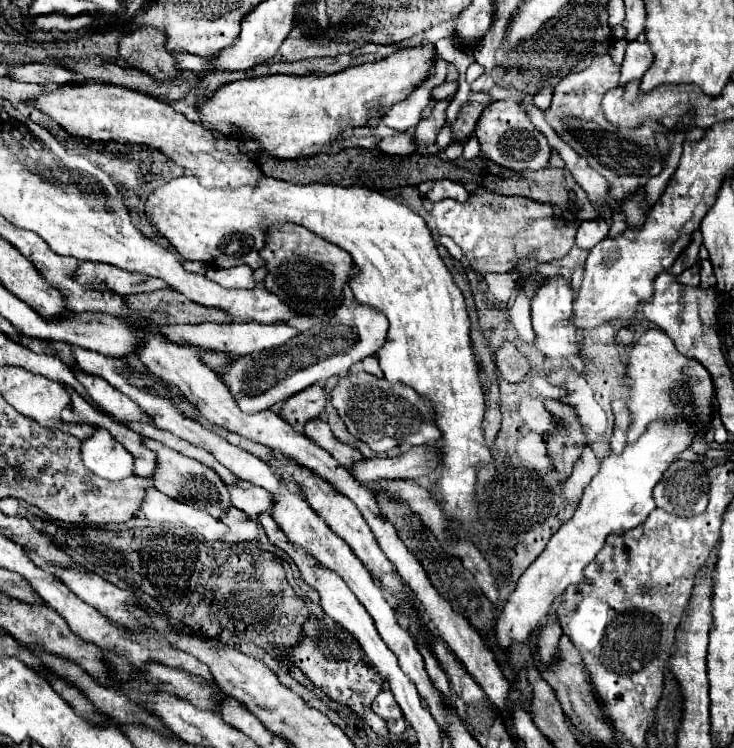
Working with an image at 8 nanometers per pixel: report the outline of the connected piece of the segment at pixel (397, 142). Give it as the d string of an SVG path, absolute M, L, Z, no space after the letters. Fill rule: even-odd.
M397 134L393 138L383 138L377 144L377 150L383 154L389 154L389 156L405 156L405 154L415 152L417 146L409 134Z

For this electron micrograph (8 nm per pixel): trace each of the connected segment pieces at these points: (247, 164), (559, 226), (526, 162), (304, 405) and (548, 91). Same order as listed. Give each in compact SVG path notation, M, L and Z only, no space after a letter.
M81 80L79 84L67 86L63 90L37 96L35 106L49 114L75 138L147 144L163 152L175 164L187 168L205 188L237 188L243 184L255 184L261 176L259 166L255 166L253 158L247 156L247 152L235 140L215 138L215 134L203 128L199 122L189 122L167 102L161 102L143 92L99 80Z
M553 214L551 218L537 220L527 232L517 236L517 256L533 256L531 250L537 248L535 258L539 256L543 262L563 258L575 244L579 224L579 220L569 220L563 214Z
M515 98L509 100L497 100L491 102L475 128L475 136L481 142L481 152L491 162L511 168L511 170L541 170L549 166L551 148L547 144L547 138L543 132L539 132L533 122L529 120L527 112L521 108L521 104Z
M315 384L315 386L309 386L307 390L287 398L287 402L283 402L279 406L281 416L285 420L289 420L289 424L293 428L307 424L311 418L317 418L323 412L323 392L325 392L325 388Z
M545 84L535 96L533 96L533 104L539 108L539 110L547 110L549 108L549 102L551 102L551 94L553 94L553 88L549 84Z

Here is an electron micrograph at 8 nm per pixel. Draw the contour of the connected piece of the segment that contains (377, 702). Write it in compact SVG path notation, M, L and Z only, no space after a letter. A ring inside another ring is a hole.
M379 692L377 698L373 700L373 712L377 716L381 716L383 720L391 720L391 718L401 718L401 708L395 702L391 692Z

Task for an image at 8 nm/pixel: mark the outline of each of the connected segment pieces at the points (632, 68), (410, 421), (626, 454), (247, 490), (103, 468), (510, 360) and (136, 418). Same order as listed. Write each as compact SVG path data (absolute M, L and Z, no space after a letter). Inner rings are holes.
M629 42L625 50L625 60L621 66L621 82L639 80L651 66L653 52L645 42Z
M367 372L341 378L331 392L331 404L337 408L349 432L367 444L375 444L381 438L395 438L397 442L405 442L409 446L423 446L441 438L427 402L415 390L403 384L387 384Z
M651 422L643 436L633 446L627 446L621 456L607 452L597 476L593 476L593 480L585 486L573 518L551 536L547 548L521 574L515 592L505 602L503 612L495 624L497 642L503 648L507 648L511 642L527 642L529 634L551 610L555 594L561 594L569 584L581 582L583 568L597 556L609 534L625 534L627 530L647 520L651 510L657 508L651 492L661 474L673 462L673 458L689 446L691 438L701 432L701 428L693 428L685 422Z
M239 482L235 486L227 486L231 494L231 504L243 510L251 520L257 520L261 512L269 512L273 506L273 494L263 490L261 486L253 486L249 482Z
M97 428L97 432L83 442L81 452L85 466L105 480L119 482L135 474L131 454L103 428Z
M503 344L503 348L495 354L495 364L499 370L499 376L507 382L521 382L525 374L531 370L529 362L513 348L511 344Z
M75 372L77 380L87 388L91 398L107 412L111 412L115 418L123 422L149 422L149 416L127 396L123 396L119 390L115 390L111 384L107 384L99 376Z

